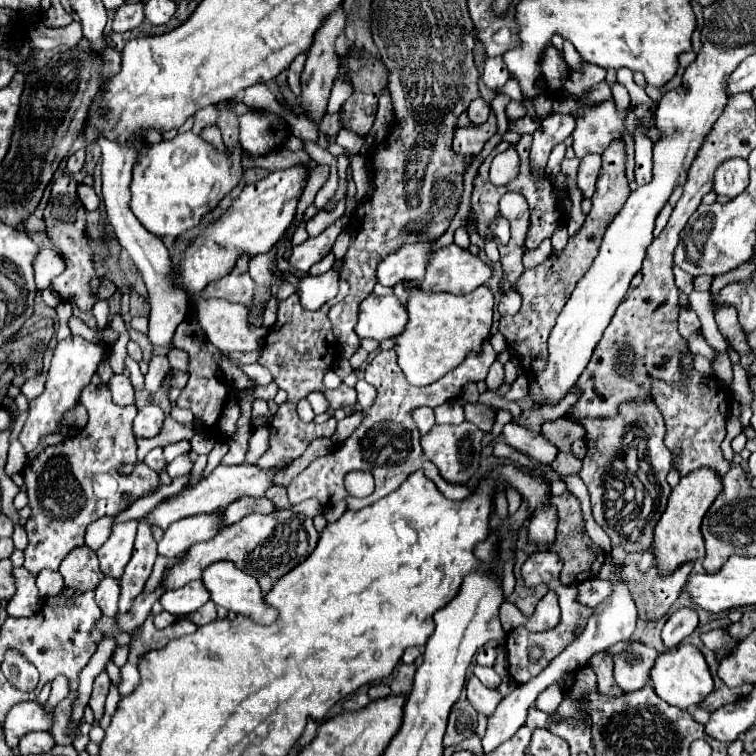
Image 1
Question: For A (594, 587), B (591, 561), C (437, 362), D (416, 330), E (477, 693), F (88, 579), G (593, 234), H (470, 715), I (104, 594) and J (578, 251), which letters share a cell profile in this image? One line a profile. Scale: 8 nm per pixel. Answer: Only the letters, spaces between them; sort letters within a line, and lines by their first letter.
A
B
C D
E
F
G J
H
I

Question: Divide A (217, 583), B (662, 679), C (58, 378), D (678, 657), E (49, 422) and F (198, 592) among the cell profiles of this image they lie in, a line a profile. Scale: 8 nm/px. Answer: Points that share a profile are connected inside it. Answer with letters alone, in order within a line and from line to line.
A
B D
C E
F

